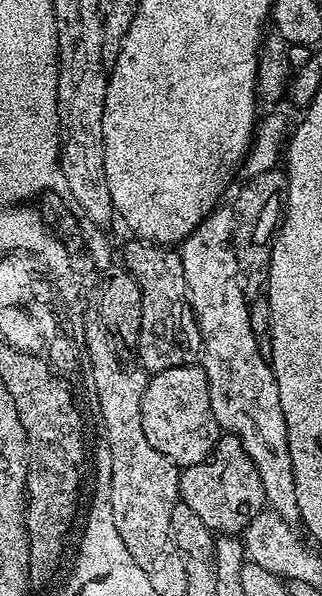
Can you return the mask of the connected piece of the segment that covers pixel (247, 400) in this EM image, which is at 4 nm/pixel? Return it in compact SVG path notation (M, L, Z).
M232 209L214 211L207 215L193 233L180 243L179 251L182 260L183 279L186 284L187 302L195 314L201 336L199 364L206 372L207 383L210 384L209 398L214 419L222 431L237 434L245 452L254 461L261 484L264 501L270 509L282 516L289 523L299 520L297 508L296 484L293 479L292 456L289 454L287 425L284 412L281 410L280 392L277 389L276 376L270 366L270 361L261 356L258 344L253 334L250 318L250 307L240 286L237 274L241 272L236 260L232 240L236 230L235 216Z

